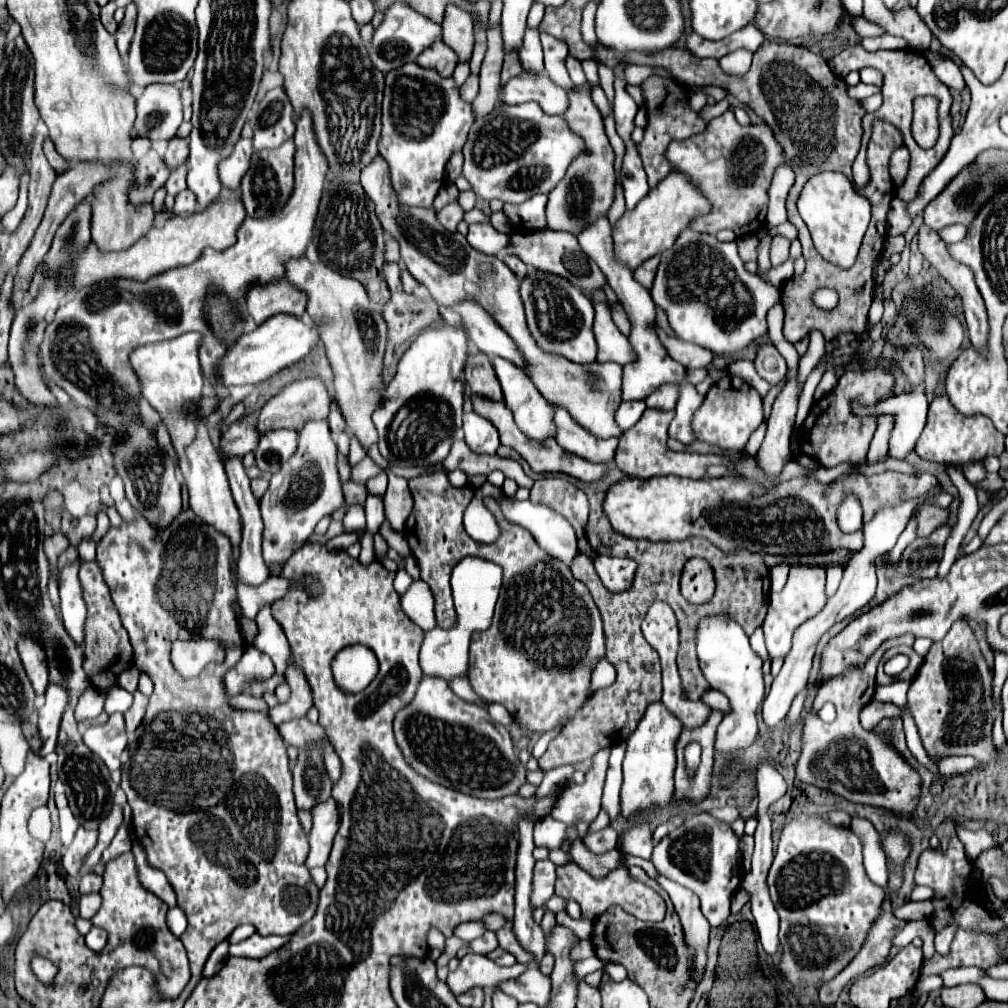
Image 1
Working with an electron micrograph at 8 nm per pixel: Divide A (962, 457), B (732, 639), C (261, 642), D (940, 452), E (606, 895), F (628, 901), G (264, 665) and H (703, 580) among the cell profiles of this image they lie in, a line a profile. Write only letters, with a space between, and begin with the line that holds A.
A D
B
C
E F
G
H

